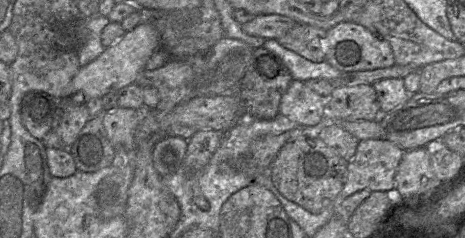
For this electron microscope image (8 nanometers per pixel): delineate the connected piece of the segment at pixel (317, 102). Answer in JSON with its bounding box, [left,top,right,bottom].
[280,80,326,127]

